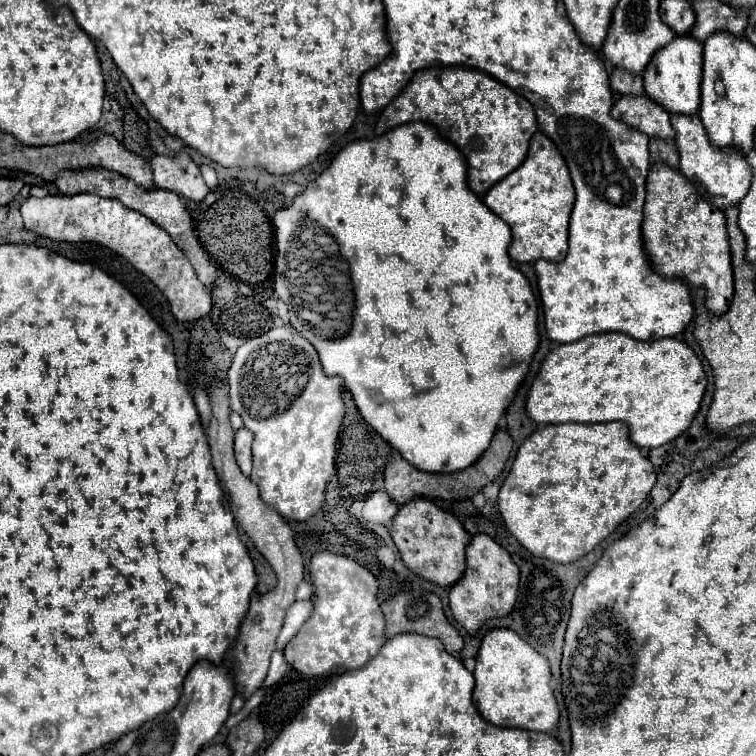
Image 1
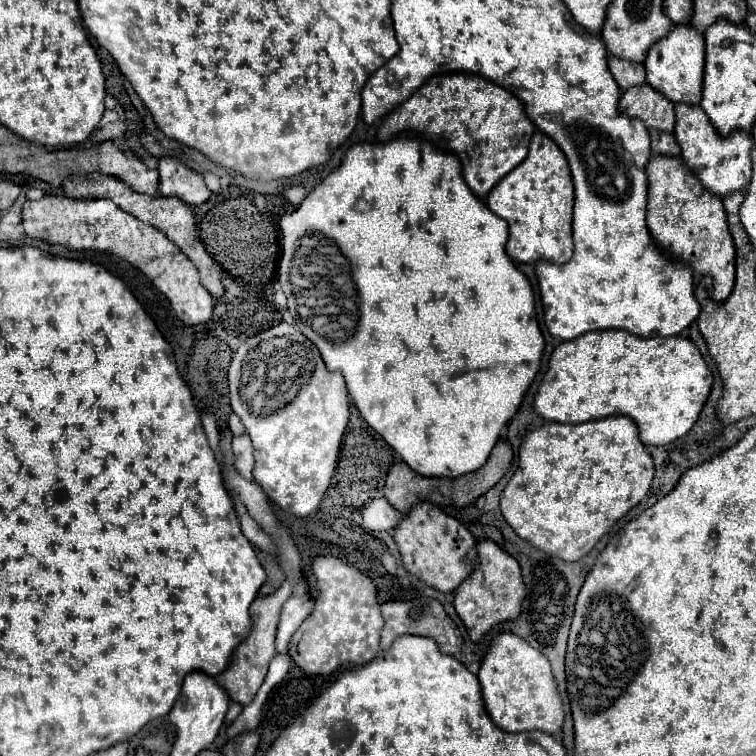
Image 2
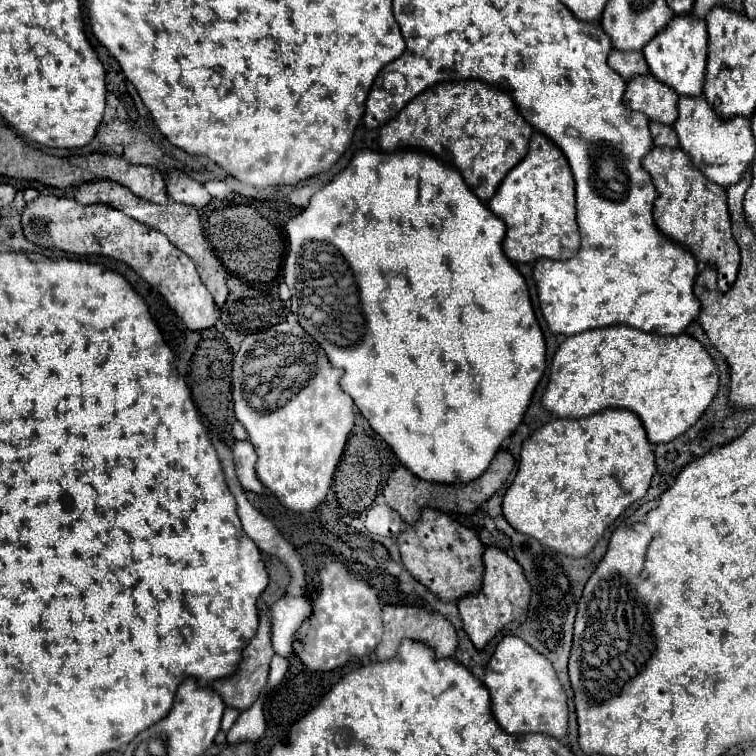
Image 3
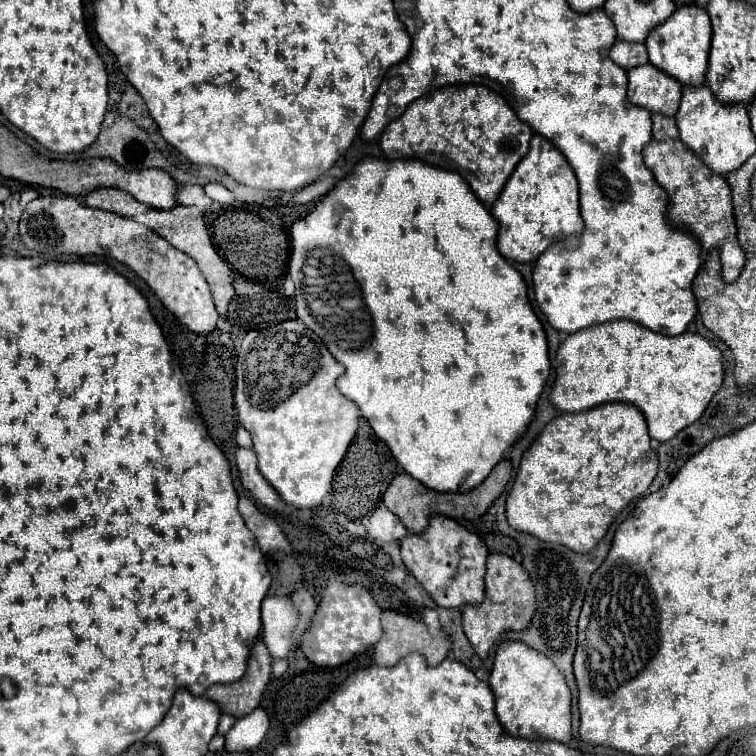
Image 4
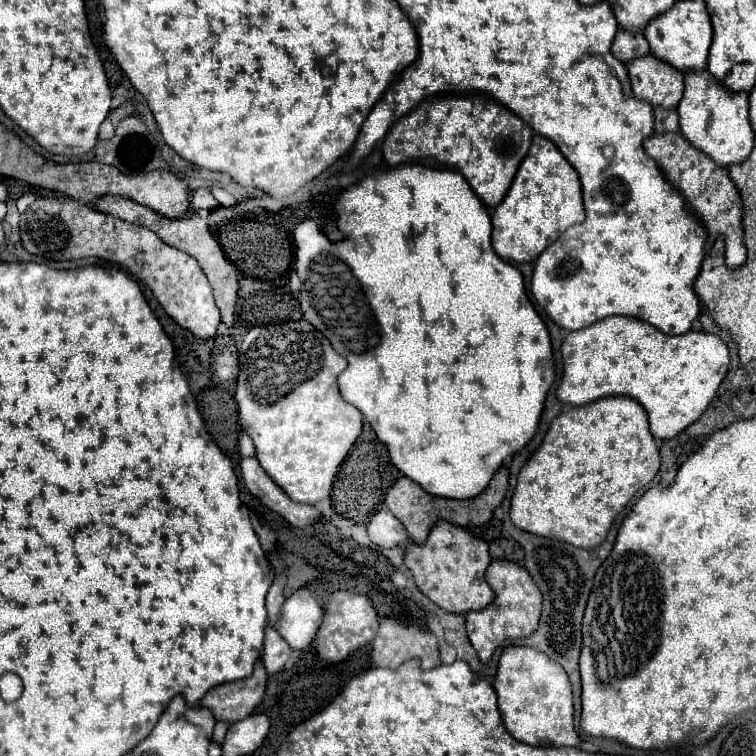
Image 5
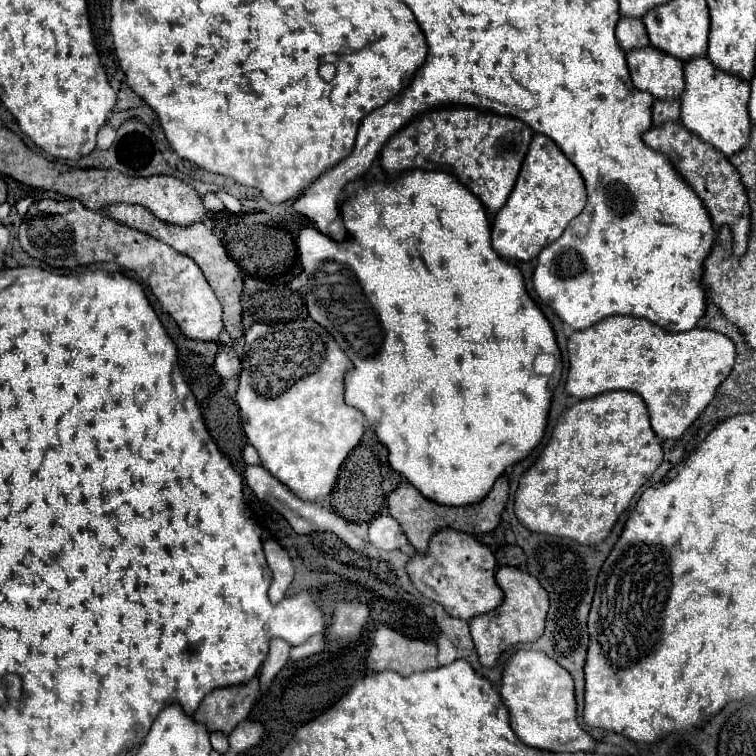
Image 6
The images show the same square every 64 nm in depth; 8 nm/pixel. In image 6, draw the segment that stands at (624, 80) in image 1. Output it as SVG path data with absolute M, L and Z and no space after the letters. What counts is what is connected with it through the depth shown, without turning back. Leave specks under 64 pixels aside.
M628 16L620 18L616 26L616 38L624 52L628 52L630 48L644 48L646 42L650 42L642 18L628 18Z

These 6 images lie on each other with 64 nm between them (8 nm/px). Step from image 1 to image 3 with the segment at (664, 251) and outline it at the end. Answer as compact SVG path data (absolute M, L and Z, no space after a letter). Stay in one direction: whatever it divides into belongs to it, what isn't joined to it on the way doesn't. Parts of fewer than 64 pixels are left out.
M652 148L642 166L650 172L654 186L658 188L658 200L654 206L654 220L656 226L672 240L680 242L698 260L714 262L718 268L718 288L728 292L732 288L738 266L740 266L740 250L736 240L732 238L732 222L726 204L726 188L720 184L712 184L700 168L692 164L688 154L680 148Z

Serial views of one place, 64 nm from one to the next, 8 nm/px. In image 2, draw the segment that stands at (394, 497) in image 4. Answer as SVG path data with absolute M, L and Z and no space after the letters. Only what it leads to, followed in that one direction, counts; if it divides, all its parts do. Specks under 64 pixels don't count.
M500 440L496 444L496 448L492 450L488 462L468 474L468 476L460 476L460 478L454 478L454 480L448 480L448 478L424 478L420 474L416 474L408 464L404 462L398 462L390 468L388 476L386 476L386 486L384 486L384 498L402 514L408 514L408 510L418 504L418 502L430 502L434 506L454 506L454 508L466 508L470 504L474 504L480 496L484 496L490 488L494 488L502 476L510 470L512 466L512 448L508 446L508 442Z

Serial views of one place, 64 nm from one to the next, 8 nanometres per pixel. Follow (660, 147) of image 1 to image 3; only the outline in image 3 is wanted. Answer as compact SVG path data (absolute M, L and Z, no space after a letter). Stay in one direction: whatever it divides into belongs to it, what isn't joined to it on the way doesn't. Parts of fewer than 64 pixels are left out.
M650 120L650 132L654 138L654 146L670 146L670 148L678 146L676 130L668 124L660 124L656 120Z

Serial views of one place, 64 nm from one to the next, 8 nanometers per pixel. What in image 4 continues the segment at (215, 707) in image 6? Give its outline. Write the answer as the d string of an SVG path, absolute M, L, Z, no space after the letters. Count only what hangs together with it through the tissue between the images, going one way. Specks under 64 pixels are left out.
M262 640L252 648L252 656L248 660L248 672L232 684L214 684L206 690L204 698L216 702L222 714L230 714L234 718L242 718L250 714L262 700L262 692L270 680L272 662L270 654Z

